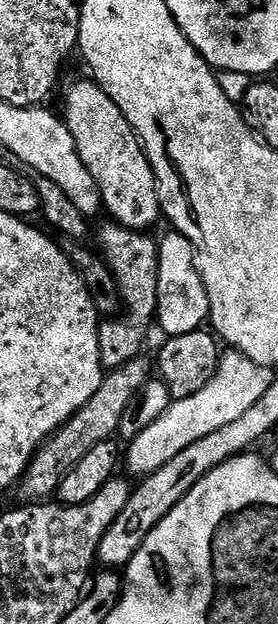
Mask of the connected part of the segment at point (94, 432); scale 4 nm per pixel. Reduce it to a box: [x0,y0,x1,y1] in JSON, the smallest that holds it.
[22,357,149,501]

